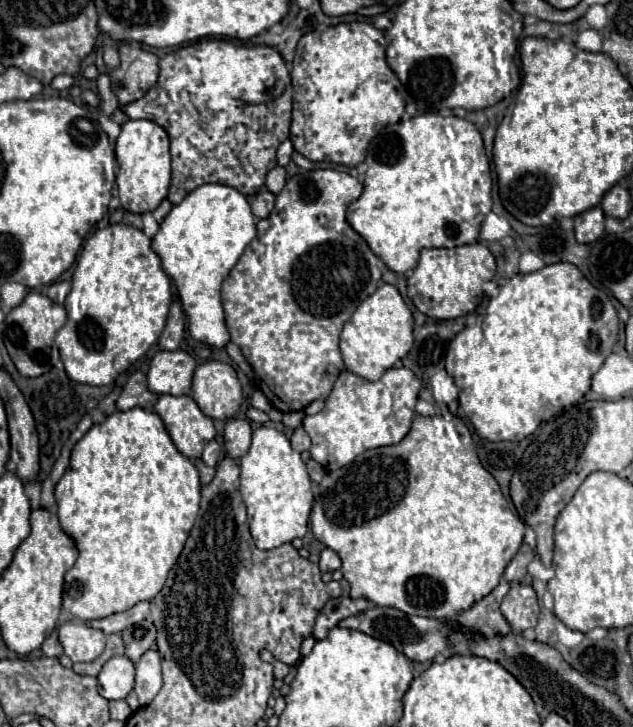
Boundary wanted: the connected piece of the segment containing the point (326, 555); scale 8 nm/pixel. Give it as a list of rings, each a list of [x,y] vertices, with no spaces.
[[[324,549],[322,553],[320,553],[320,571],[322,573],[326,573],[326,571],[336,571],[336,569],[340,569],[340,557],[338,557],[338,553],[336,551],[332,551],[332,549]]]

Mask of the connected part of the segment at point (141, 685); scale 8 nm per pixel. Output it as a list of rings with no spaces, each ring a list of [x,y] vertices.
[[[150,649],[142,655],[142,659],[136,665],[136,685],[134,693],[140,701],[140,705],[152,703],[152,699],[162,689],[162,673],[160,673],[160,655],[158,651]]]

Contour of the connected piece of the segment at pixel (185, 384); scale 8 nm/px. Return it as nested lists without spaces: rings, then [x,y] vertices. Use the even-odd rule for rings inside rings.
[[[158,351],[150,361],[148,389],[158,395],[190,395],[196,361],[186,351]]]

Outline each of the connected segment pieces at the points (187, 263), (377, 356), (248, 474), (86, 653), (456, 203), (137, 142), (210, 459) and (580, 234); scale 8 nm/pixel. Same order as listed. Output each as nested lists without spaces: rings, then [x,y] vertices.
[[[202,185],[202,187],[194,189],[182,203],[172,207],[168,217],[162,221],[160,231],[152,239],[152,251],[160,257],[164,273],[174,281],[180,301],[182,301],[182,309],[186,307],[184,313],[188,317],[190,335],[208,347],[224,349],[230,341],[230,335],[228,335],[228,329],[224,323],[220,287],[254,237],[256,237],[256,217],[250,211],[247,198],[234,187]]]
[[[388,283],[380,285],[374,295],[370,295],[360,303],[350,323],[354,325],[354,329],[346,329],[344,325],[340,333],[342,359],[348,371],[368,381],[380,379],[386,369],[390,369],[398,359],[402,359],[412,349],[414,317],[394,285],[388,285]]]
[[[258,427],[252,433],[252,445],[248,453],[240,459],[240,495],[248,509],[248,525],[258,549],[274,549],[284,543],[290,543],[296,537],[304,537],[308,531],[308,517],[312,511],[312,481],[306,473],[306,463],[302,461],[300,453],[290,447],[290,441],[284,433],[272,427]]]
[[[64,621],[58,629],[64,653],[76,661],[94,661],[106,645],[106,635],[82,621]]]
[[[426,112],[406,119],[406,121],[398,121],[394,125],[384,127],[378,137],[370,143],[368,147],[368,155],[366,155],[366,163],[368,163],[368,171],[366,171],[366,179],[363,182],[362,195],[348,205],[346,211],[346,219],[352,225],[352,229],[364,237],[364,241],[370,245],[370,249],[386,263],[388,269],[392,269],[394,273],[406,273],[412,271],[418,263],[418,253],[424,247],[458,247],[458,245],[466,245],[466,243],[476,243],[478,241],[478,233],[480,233],[480,225],[484,221],[484,217],[490,213],[492,209],[492,197],[490,197],[490,187],[492,187],[492,175],[490,175],[490,163],[488,157],[484,153],[484,143],[482,143],[482,135],[480,131],[466,119],[460,119],[457,116],[443,117],[438,112]]]
[[[126,121],[116,139],[118,197],[132,213],[154,211],[170,187],[170,143],[166,131],[154,121]]]
[[[208,441],[206,447],[204,447],[204,453],[202,453],[202,461],[208,467],[216,467],[216,463],[220,459],[220,451],[222,451],[222,447],[216,441]]]
[[[592,207],[574,217],[576,241],[578,243],[592,243],[604,233],[604,213],[600,207]]]

